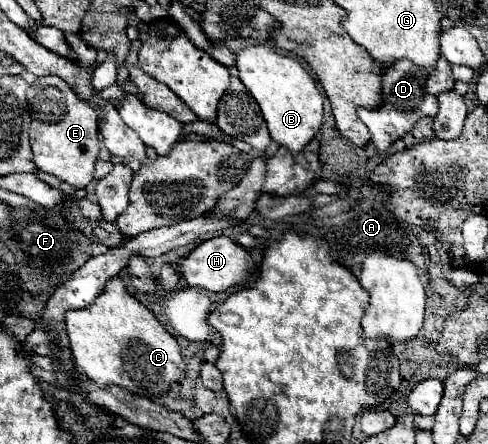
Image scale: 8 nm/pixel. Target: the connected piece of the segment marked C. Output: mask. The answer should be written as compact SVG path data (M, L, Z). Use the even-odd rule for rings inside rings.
M115 275L107 279L103 293L93 305L65 313L67 335L75 357L75 369L99 387L119 385L143 397L165 393L171 383L185 377L185 363L175 337L155 319L155 315L133 295L127 293L125 281Z

